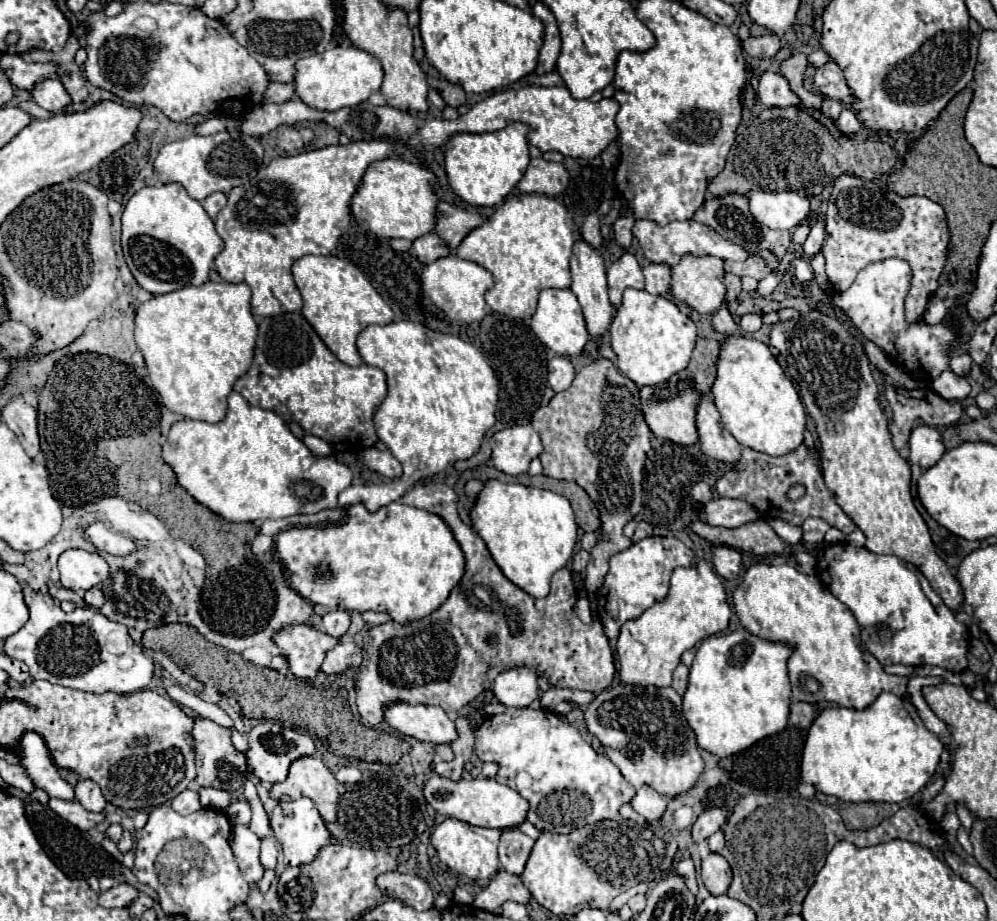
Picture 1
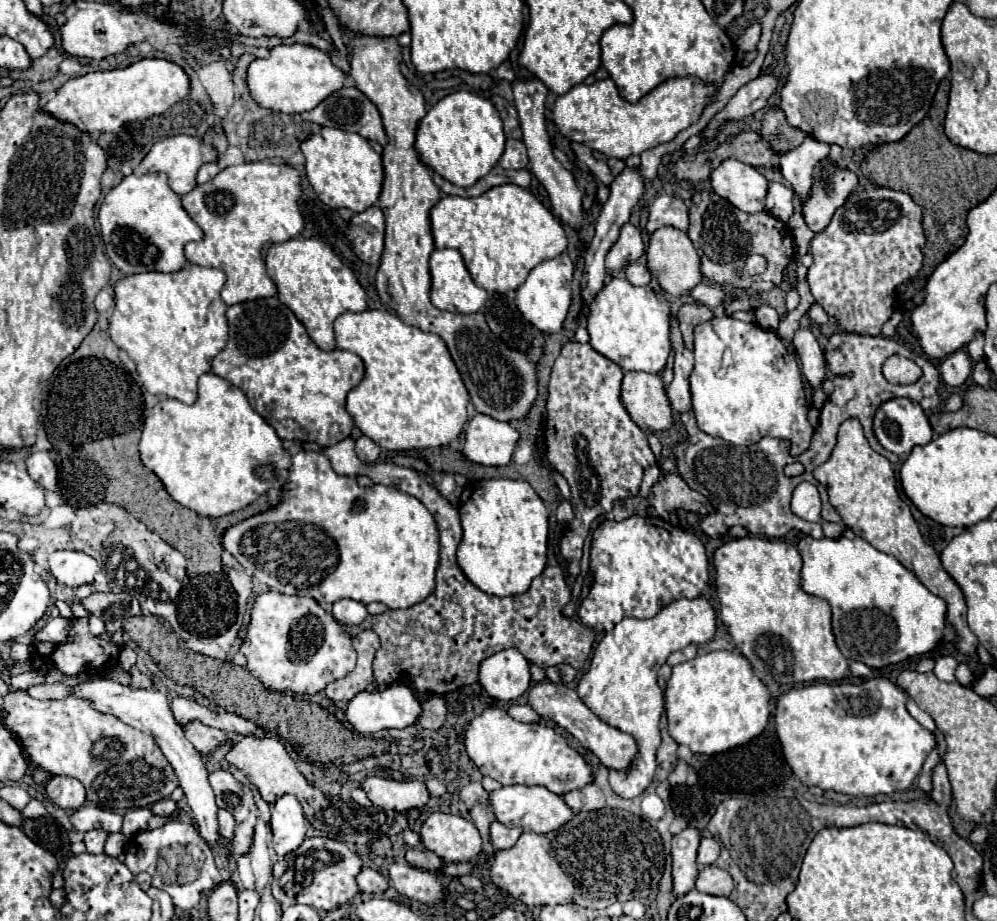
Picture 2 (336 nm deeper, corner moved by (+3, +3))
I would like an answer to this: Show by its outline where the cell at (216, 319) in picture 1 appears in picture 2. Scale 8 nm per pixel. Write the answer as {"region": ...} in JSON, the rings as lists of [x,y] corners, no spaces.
{"region":[[[202,266],[182,268],[172,274],[134,274],[122,278],[116,284],[116,308],[110,318],[110,338],[118,348],[126,350],[128,356],[136,362],[140,382],[150,394],[176,398],[184,404],[196,402],[198,378],[212,370],[212,358],[218,356],[224,350],[224,344],[228,342],[228,320],[224,320],[224,312],[228,310],[228,306],[220,296],[224,284],[224,272]]]}

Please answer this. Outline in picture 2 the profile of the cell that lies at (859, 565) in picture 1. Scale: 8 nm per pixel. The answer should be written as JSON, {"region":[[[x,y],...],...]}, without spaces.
{"region":[[[804,536],[798,542],[798,552],[802,556],[802,590],[824,598],[832,608],[832,628],[836,644],[848,660],[860,660],[870,668],[882,668],[888,664],[902,662],[910,656],[922,656],[932,652],[944,638],[946,628],[946,602],[934,596],[910,570],[906,570],[894,556],[878,552],[862,538],[810,538]]]}

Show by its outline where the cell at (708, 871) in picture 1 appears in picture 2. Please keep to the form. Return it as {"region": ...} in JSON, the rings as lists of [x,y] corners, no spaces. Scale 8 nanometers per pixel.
{"region":[[[716,864],[702,866],[696,880],[696,890],[714,896],[728,896],[732,892],[732,876]]]}

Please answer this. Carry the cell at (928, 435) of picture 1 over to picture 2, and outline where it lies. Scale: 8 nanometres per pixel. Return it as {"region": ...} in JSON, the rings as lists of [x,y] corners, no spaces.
{"region":[[[892,398],[878,408],[874,434],[886,450],[898,456],[908,456],[914,446],[932,440],[932,428],[924,410],[908,398]]]}

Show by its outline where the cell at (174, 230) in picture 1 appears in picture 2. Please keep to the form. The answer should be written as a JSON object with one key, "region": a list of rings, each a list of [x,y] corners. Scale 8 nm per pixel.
{"region":[[[164,174],[126,176],[106,194],[98,220],[106,256],[126,276],[140,272],[178,272],[188,262],[184,256],[184,246],[192,240],[204,238],[202,228],[184,210],[180,196],[168,188],[168,176]]]}

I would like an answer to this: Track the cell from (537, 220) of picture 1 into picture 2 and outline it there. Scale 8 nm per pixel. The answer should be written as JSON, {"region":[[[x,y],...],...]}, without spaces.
{"region":[[[516,184],[496,186],[478,198],[444,196],[432,208],[430,220],[436,248],[458,250],[466,262],[472,280],[488,292],[506,294],[510,290],[516,290],[520,284],[524,284],[528,272],[536,264],[540,264],[540,260],[552,260],[552,256],[560,256],[562,252],[566,252],[566,234],[562,224],[552,216],[548,208],[544,208],[544,204],[530,190]]]}

